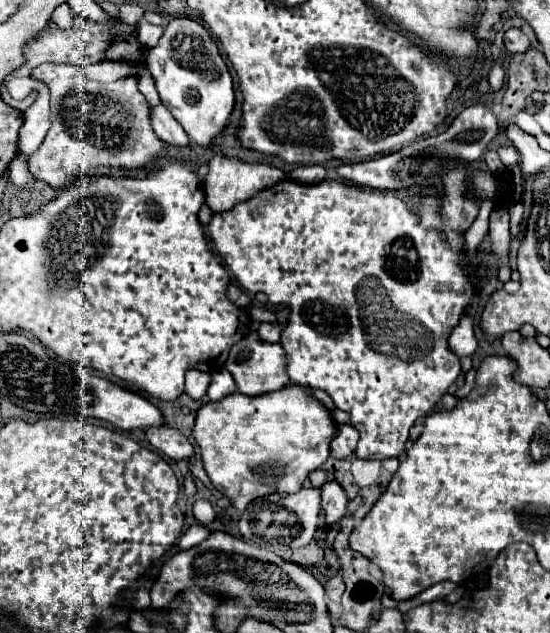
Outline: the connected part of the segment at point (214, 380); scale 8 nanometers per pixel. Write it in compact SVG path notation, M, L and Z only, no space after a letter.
M219 369L219 371L215 371L215 373L211 375L211 385L209 385L209 389L207 389L207 397L209 397L211 401L219 401L221 397L233 393L235 389L237 389L237 385L235 385L231 373L229 373L227 369Z

